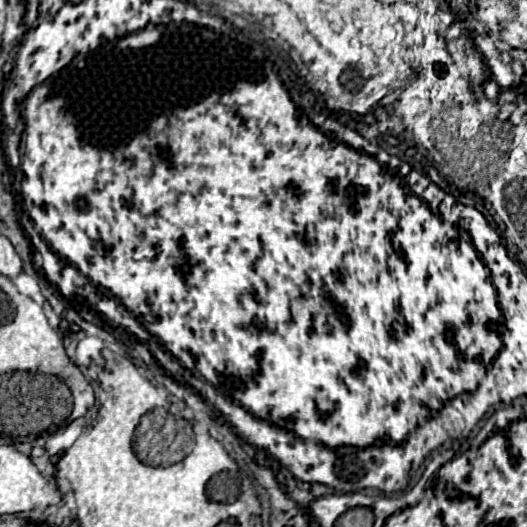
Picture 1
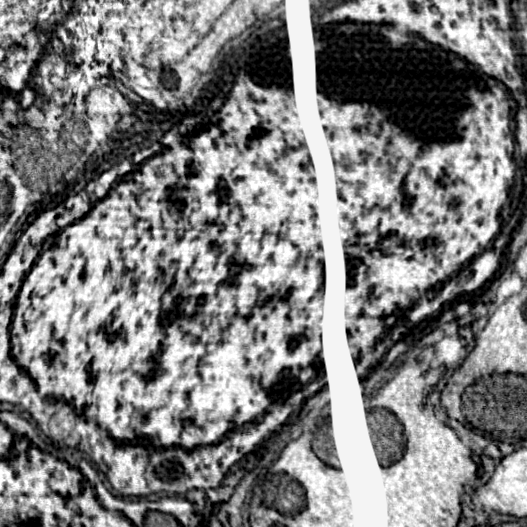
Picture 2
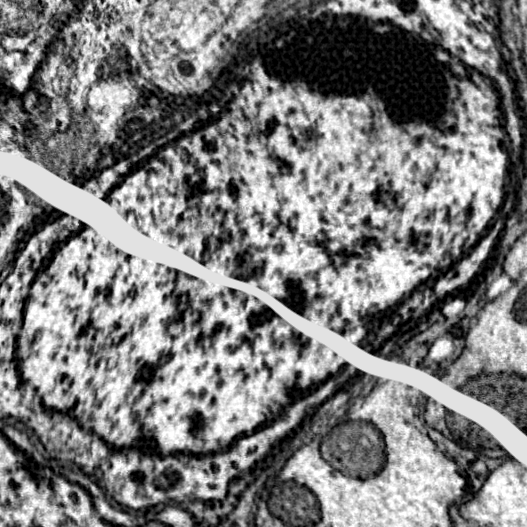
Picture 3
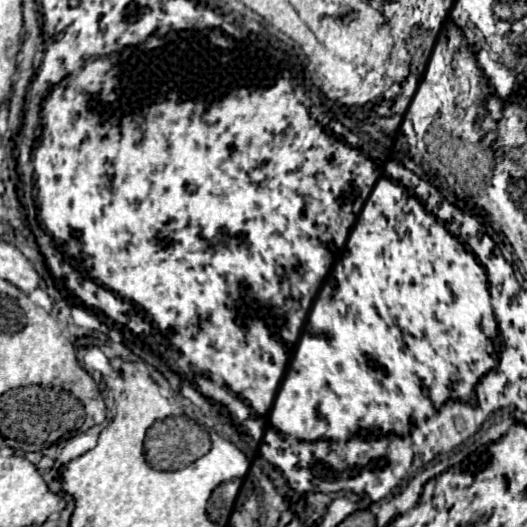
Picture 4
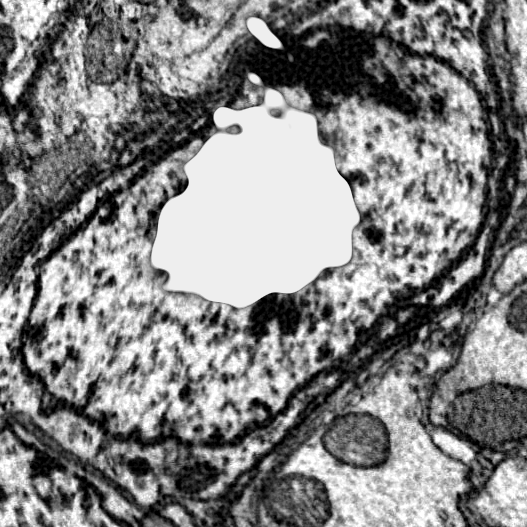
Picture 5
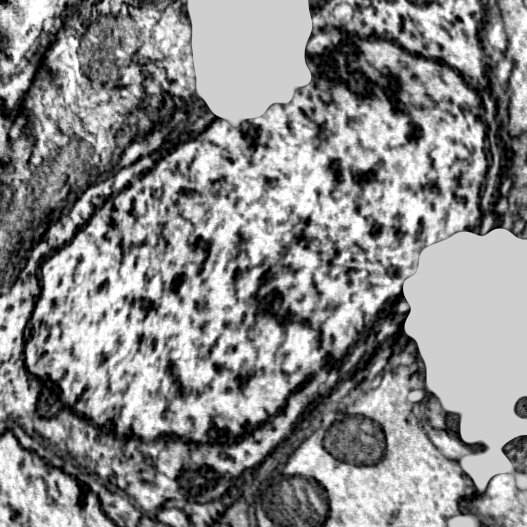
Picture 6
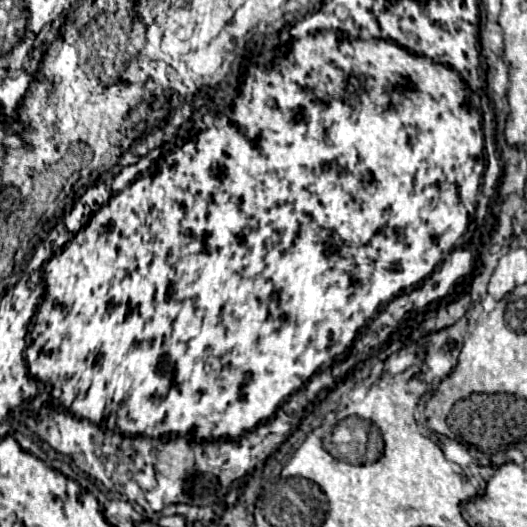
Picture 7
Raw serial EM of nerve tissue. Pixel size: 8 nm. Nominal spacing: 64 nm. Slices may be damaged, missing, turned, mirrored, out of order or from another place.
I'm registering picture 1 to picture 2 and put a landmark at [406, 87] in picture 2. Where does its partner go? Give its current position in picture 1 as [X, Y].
[132, 89]

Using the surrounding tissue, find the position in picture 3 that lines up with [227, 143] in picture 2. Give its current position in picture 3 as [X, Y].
[240, 134]

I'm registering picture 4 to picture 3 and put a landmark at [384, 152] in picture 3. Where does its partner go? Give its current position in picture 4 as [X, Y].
[151, 161]

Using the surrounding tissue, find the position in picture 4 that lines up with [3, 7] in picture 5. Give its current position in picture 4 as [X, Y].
[514, 3]

